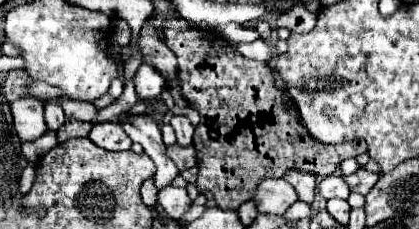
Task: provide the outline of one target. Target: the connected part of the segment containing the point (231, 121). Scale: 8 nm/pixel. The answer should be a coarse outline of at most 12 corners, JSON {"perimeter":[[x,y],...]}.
{"perimeter":[[165,19],[201,117],[197,189],[237,209],[263,179],[327,177],[367,151],[323,145],[267,63]]}

